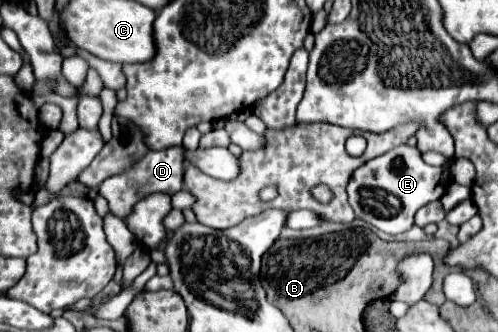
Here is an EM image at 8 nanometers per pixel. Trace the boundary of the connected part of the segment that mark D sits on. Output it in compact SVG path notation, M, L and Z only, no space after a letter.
M175 145L169 149L161 149L161 151L151 151L147 157L143 157L135 167L131 167L125 173L113 175L109 179L105 179L99 185L99 193L109 201L109 209L117 215L117 217L127 217L131 213L131 207L145 195L149 193L177 193L183 189L183 175L185 175L185 147L183 145Z

